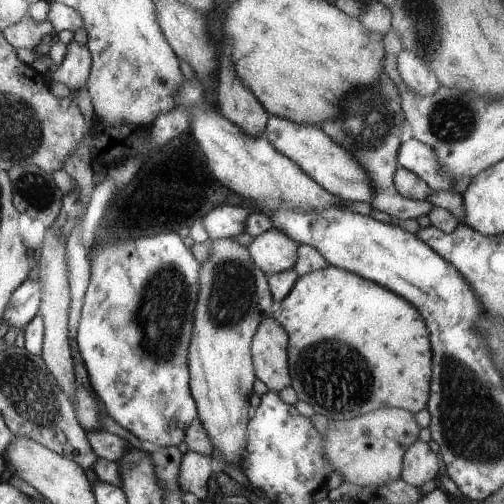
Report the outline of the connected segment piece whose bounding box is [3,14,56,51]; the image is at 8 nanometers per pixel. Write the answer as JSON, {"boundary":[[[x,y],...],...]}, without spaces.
{"boundary":[[[30,15],[7,26],[3,30],[4,38],[16,49],[32,50],[40,46],[45,36],[56,36],[53,26],[47,20],[36,22]]]}

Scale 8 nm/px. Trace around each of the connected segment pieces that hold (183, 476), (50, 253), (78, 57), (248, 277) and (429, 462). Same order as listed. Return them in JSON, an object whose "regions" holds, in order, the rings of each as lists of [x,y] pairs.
{"regions":[[[[184,449],[179,466],[179,487],[185,492],[192,492],[199,500],[210,496],[208,479],[216,470],[212,457],[203,457],[197,452]]],[[[52,223],[47,230],[43,251],[41,252],[42,266],[39,269],[39,281],[42,291],[42,304],[38,315],[42,316],[45,326],[43,349],[41,357],[50,371],[55,376],[61,391],[72,400],[77,380],[73,367],[73,356],[68,339],[68,312],[70,310],[71,288],[69,287],[69,276],[67,269],[67,239],[59,235],[59,228]]],[[[72,40],[67,45],[66,56],[59,64],[60,68],[52,72],[49,82],[66,84],[70,91],[85,87],[91,69],[91,54],[87,45]]],[[[234,237],[212,239],[208,258],[201,262],[199,291],[194,310],[194,332],[188,350],[188,370],[190,370],[190,392],[197,406],[200,419],[213,449],[230,464],[238,467],[248,444],[249,398],[252,396],[255,366],[251,353],[251,342],[260,323],[272,316],[277,304],[271,295],[267,276],[254,264],[248,247],[238,243]]],[[[418,439],[404,453],[401,479],[413,487],[435,480],[442,468],[440,457],[435,455],[427,442]]]]}

